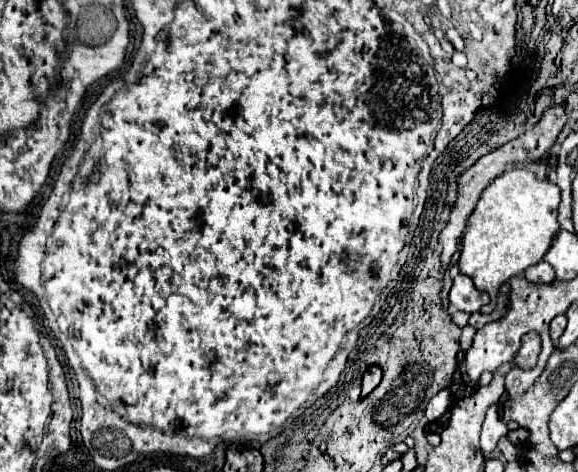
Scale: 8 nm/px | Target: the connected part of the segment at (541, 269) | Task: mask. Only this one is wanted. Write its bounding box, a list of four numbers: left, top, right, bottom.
[524,260,556,282]

